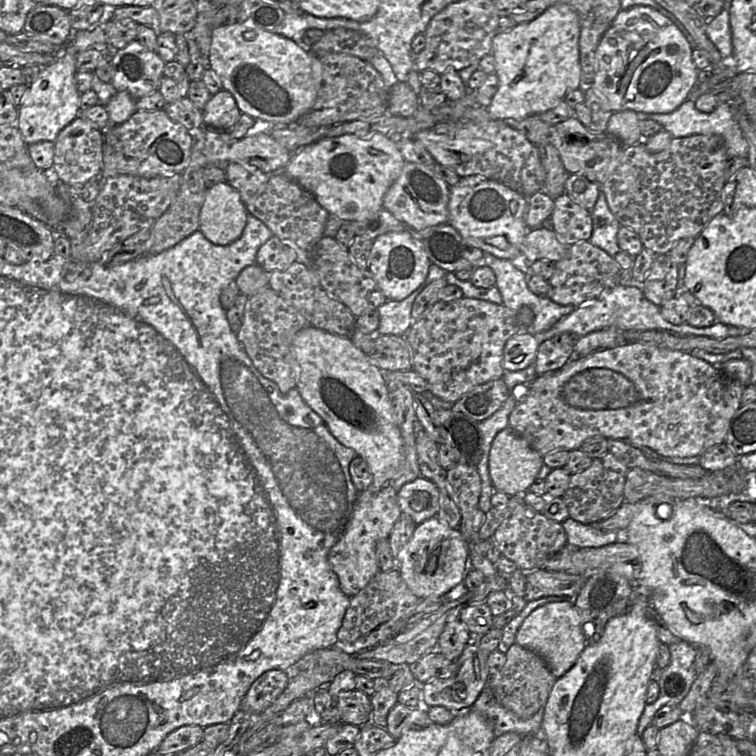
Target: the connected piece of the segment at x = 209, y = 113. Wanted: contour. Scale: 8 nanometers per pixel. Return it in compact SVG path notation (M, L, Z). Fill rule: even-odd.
M221 89L212 95L202 110L203 128L228 131L239 119L242 112L232 94Z

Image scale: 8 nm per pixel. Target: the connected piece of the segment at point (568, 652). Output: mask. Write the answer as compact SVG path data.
M567 601L547 603L533 610L519 627L515 643L538 653L554 676L559 678L572 668L588 641L578 610Z

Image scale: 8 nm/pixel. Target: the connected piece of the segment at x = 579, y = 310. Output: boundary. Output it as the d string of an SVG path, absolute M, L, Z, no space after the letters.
M632 280L623 282L611 290L603 292L598 298L576 307L570 314L562 317L549 330L541 334L533 334L541 340L551 340L555 335L570 332L577 336L584 336L591 332L607 327L617 327L629 331L664 330L674 332L678 335L705 336L713 339L723 339L729 336L746 335L750 330L727 326L721 322L716 322L712 326L698 328L687 323L675 325L668 322L661 314L661 306L650 302L643 294L642 286L637 285Z

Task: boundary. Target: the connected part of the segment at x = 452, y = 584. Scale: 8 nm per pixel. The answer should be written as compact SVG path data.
M436 516L418 524L396 561L396 568L418 599L441 598L462 586L469 557L468 542L459 528L453 529Z

